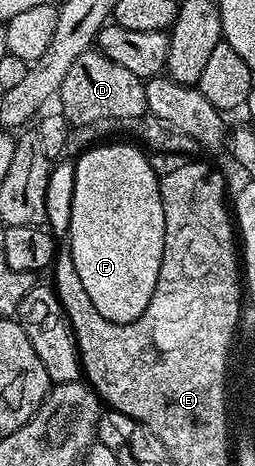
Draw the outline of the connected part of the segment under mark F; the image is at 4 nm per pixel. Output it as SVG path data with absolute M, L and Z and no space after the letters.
M106 143L103 147L94 147L91 151L84 152L74 167L74 192L70 195L70 256L76 265L76 273L80 273L80 285L84 285L88 301L96 305L96 313L100 313L100 317L113 323L131 323L141 317L144 309L148 309L148 301L152 301L156 281L160 277L160 261L164 253L164 205L158 188L160 175L159 172L154 172L153 165L146 160L147 152L139 147L133 147L130 143Z

